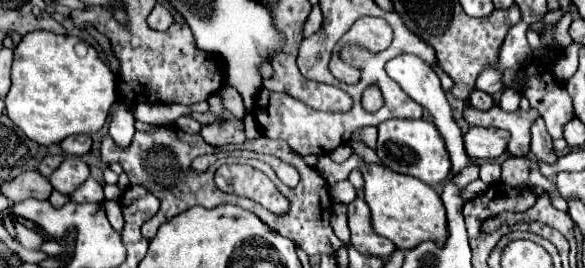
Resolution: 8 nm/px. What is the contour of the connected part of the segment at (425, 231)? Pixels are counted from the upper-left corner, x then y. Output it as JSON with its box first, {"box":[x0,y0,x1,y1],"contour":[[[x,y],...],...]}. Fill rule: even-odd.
{"box":[317,154,447,250],"contour":[[[319,154],[317,156],[317,172],[321,176],[325,176],[325,180],[329,182],[329,186],[333,186],[337,182],[337,174],[349,174],[349,170],[361,170],[363,178],[365,178],[365,202],[371,208],[371,220],[373,220],[373,228],[379,236],[389,238],[397,248],[409,250],[415,248],[417,244],[425,242],[425,240],[437,240],[439,244],[443,244],[445,240],[445,232],[447,232],[447,220],[445,220],[445,208],[443,202],[439,198],[439,192],[405,174],[397,174],[393,170],[389,170],[387,166],[381,164],[367,164],[363,160],[357,158],[349,158],[343,164],[333,162],[327,154]],[[339,166],[339,168],[337,168]]]}

